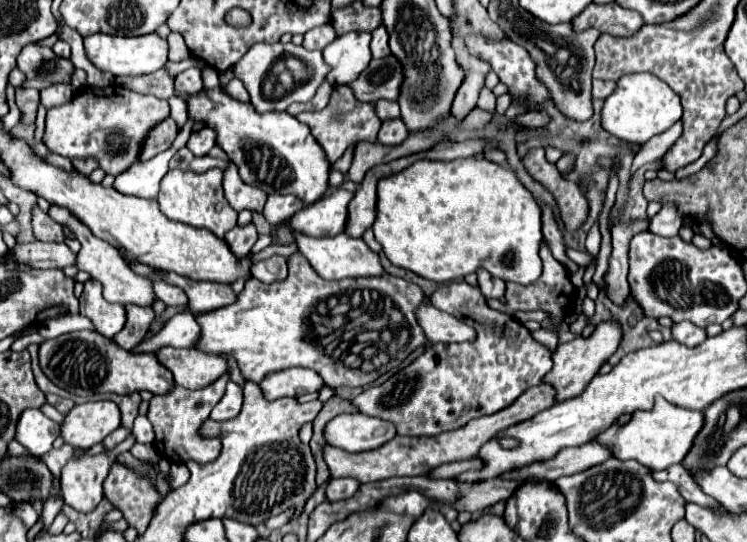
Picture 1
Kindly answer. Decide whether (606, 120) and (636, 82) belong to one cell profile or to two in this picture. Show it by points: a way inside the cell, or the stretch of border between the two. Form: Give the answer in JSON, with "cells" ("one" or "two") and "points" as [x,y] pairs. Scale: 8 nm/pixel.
{"cells":"one","points":[[611,107],[623,97]]}

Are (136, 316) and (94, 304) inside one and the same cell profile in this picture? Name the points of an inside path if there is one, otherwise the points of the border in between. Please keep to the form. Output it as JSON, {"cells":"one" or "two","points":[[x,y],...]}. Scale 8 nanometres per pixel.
{"cells":"two","points":[[113,338],[125,326],[125,307]]}

